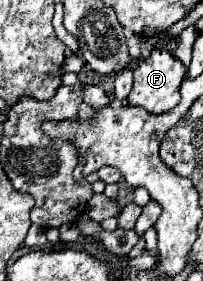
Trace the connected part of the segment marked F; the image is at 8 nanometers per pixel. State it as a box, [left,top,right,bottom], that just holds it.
[128,49,184,113]

